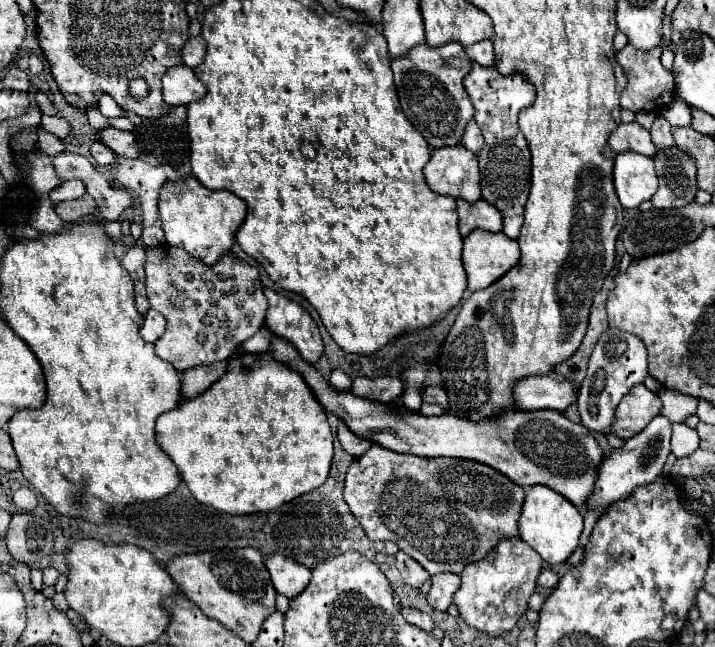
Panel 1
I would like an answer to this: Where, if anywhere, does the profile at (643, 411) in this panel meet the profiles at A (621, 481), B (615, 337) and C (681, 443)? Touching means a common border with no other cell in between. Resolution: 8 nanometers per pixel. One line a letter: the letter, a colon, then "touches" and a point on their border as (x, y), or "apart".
A: touches (644, 428)
B: touches (619, 401)
C: apart

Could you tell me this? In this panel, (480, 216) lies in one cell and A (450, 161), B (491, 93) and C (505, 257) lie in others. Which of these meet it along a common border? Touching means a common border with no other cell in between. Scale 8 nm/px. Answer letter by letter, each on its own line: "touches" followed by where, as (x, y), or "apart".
A: touches (466, 200)
B: touches (496, 209)
C: touches (482, 229)

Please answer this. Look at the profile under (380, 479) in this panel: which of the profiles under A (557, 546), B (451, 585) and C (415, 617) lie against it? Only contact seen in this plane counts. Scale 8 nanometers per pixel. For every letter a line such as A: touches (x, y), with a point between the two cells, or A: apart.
A: touches (520, 514)
B: touches (445, 573)
C: apart

